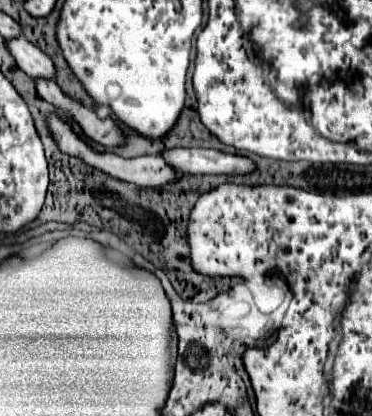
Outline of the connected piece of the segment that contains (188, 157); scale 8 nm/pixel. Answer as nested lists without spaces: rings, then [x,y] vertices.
[[[171,148],[163,150],[161,156],[173,170],[183,174],[245,174],[255,168],[249,158],[223,154],[219,150]]]

